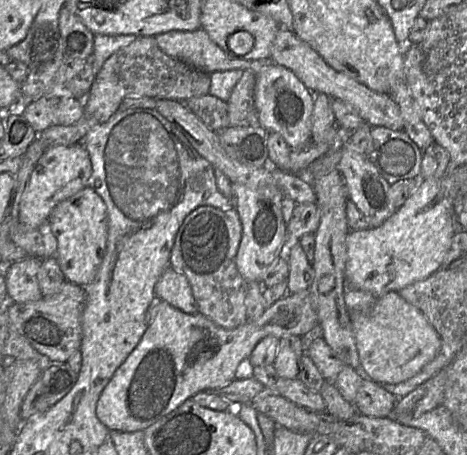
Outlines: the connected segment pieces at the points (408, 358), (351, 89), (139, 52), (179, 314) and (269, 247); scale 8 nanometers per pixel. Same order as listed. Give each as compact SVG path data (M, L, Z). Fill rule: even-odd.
M391 291L376 298L368 311L349 312L364 376L379 384L398 384L415 376L441 350L441 338L426 316Z
M280 27L276 33L270 52L271 60L286 67L312 93L324 93L350 104L371 127L383 126L391 130L403 131L403 119L398 105L387 94L373 91L349 76L334 70L307 43L300 40L291 30Z
M138 36L135 41L113 53L103 64L91 85L88 96L83 99L85 114L82 119L71 125L50 125L41 132L37 132L37 138L42 142L43 149L57 145L73 145L79 143L90 128L98 123L106 122L119 108L126 96L148 96L155 99L164 98L185 101L193 97L199 97L209 93L210 74L196 69L187 63L170 57L163 53L153 36Z
M309 289L287 293L269 304L257 320L248 320L233 329L221 327L200 312L183 312L157 296L155 301L157 301L155 317L136 347L117 368L97 401L96 415L110 431L134 432L146 429L196 393L219 390L229 384L235 378L239 364L250 357L255 346L264 337L274 336L280 340L288 335L302 336L319 325Z
M231 183L233 205L242 225L242 236L236 253L236 266L247 282L261 282L273 261L281 254L286 241L286 224L281 211L284 197L277 186L248 187L242 183Z

